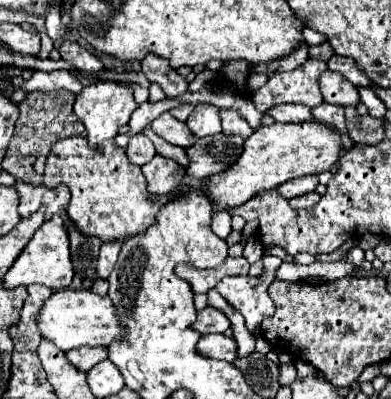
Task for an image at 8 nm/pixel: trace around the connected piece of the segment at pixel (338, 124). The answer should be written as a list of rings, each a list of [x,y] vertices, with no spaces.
[[[323,103],[315,109],[311,109],[311,113],[315,115],[315,119],[331,129],[335,129],[339,135],[341,135],[341,143],[343,143],[343,149],[351,149],[353,147],[353,141],[351,137],[347,135],[347,127],[345,127],[345,117],[343,117],[343,107],[339,105],[329,105],[329,103]]]

